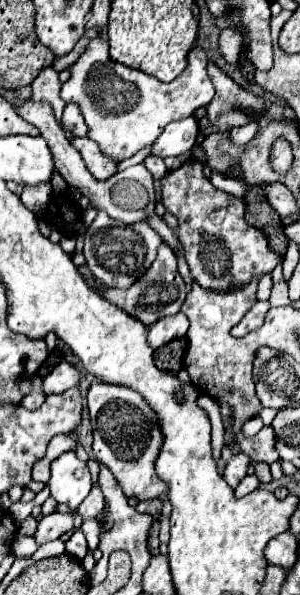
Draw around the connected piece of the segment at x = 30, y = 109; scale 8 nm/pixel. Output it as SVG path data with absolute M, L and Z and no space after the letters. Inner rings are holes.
M18 100L16 102L16 110L18 110L18 114L24 120L28 120L30 124L34 124L40 130L40 134L46 138L46 142L50 144L50 148L54 152L54 160L58 164L58 172L62 174L62 178L68 182L70 188L76 188L82 196L88 198L88 202L90 202L92 208L104 210L110 218L122 220L124 224L134 224L134 222L146 220L148 214L154 212L156 194L154 194L154 188L152 188L152 174L148 172L148 168L144 164L130 166L124 172L118 172L118 174L114 174L108 180L96 180L88 172L82 156L68 142L62 126L54 120L48 104L32 104L32 100Z

